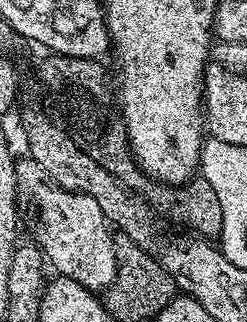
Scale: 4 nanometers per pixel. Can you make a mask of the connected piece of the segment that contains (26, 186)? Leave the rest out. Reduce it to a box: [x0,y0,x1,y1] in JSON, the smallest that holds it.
[16,157,116,293]

